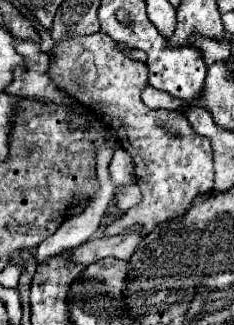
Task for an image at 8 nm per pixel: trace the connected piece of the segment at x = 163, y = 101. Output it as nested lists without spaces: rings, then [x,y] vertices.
[[[146,86],[146,88],[144,88],[144,92],[142,92],[142,100],[144,100],[144,104],[146,104],[148,108],[174,110],[174,108],[172,108],[174,98],[172,98],[170,94],[166,94],[166,92],[158,92],[158,90],[154,90],[152,86]]]

